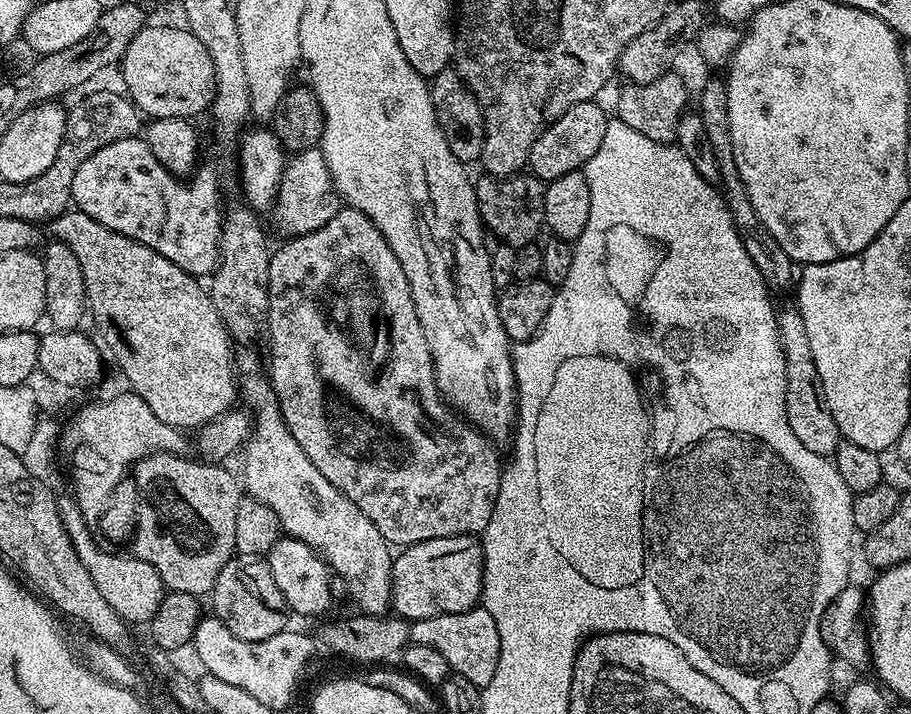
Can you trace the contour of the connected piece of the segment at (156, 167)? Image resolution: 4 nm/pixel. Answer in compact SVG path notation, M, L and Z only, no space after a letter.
M132 136L103 146L82 162L74 176L71 203L79 211L90 214L90 218L102 222L102 226L126 238L134 238L134 242L142 242L142 246L150 246L150 250L158 250L162 258L170 258L170 262L190 275L208 278L215 273L216 265L220 263L220 228L224 225L222 204L220 208L220 184L216 181L215 170L203 166L191 173L188 182L187 188L183 179L173 176L164 169L162 162L158 162L158 158L154 158L143 138Z

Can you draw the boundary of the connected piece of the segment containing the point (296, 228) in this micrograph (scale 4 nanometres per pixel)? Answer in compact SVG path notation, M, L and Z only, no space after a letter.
M320 147L307 148L295 153L285 163L284 173L273 200L270 215L285 233L285 237L310 234L310 230L318 230L318 226L326 226L334 214L342 206L340 195L336 192L334 182L330 178L330 170L326 166L326 158Z

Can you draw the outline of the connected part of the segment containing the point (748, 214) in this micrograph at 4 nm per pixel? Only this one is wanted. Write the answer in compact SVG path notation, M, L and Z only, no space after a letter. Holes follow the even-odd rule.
M723 79L708 80L700 92L698 111L703 124L706 125L706 134L710 138L710 146L714 146L714 155L718 157L720 184L722 185L722 199L727 215L732 217L734 226L738 230L738 238L742 238L742 246L746 246L746 254L758 266L758 274L768 283L769 289L791 289L794 284L794 262L782 246L778 246L778 238L766 230L762 218L754 211L754 202L750 202L750 194L746 194L746 186L740 181L738 166L734 162L734 150L730 142L730 106L728 105L728 85ZM793 268L793 272L792 272Z

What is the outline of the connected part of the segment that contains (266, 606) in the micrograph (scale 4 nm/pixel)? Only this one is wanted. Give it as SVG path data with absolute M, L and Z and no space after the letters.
M233 554L222 566L222 574L214 582L210 593L210 601L215 619L220 620L234 634L243 640L258 642L266 638L274 638L274 634L285 631L289 627L290 613L286 606L286 598L282 598L282 590L274 583L274 574L270 574L267 559L254 554Z

